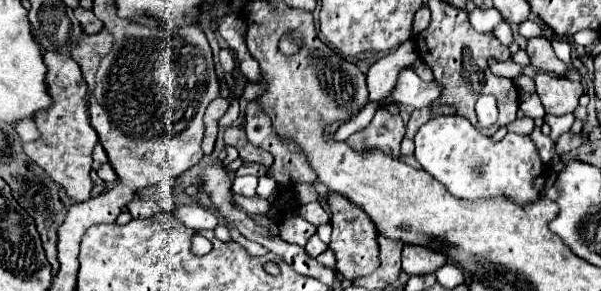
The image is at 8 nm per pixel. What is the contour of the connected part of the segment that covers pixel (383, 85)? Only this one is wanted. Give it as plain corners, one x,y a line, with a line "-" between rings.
414,40
404,42
400,48
396,48
392,54
378,58
370,70
368,70
368,90
370,100
382,100
390,94
390,90
396,84
396,76
404,66
414,64
418,58

